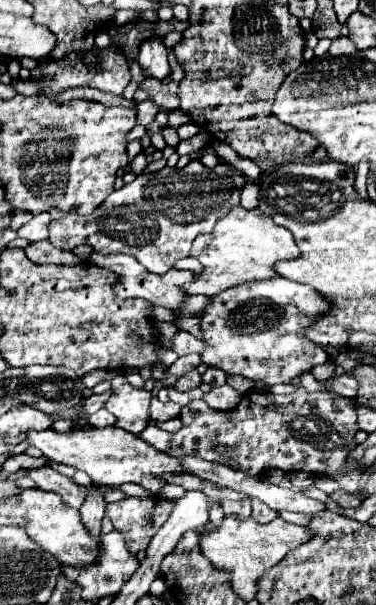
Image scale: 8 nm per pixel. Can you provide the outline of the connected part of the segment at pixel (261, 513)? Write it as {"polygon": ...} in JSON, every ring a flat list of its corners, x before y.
{"polygon":[[252,500,252,518,256,522,270,522,270,520,278,518,278,512,268,508,268,506,264,506,260,500]]}

